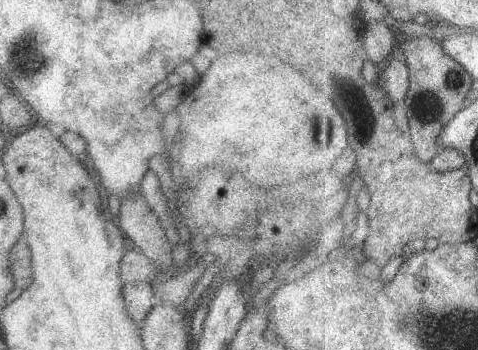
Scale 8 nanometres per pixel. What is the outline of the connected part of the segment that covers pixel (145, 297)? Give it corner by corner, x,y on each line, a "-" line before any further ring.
122,283
121,295
123,304
128,316
135,322
146,318
156,300
154,293
148,284
140,283

